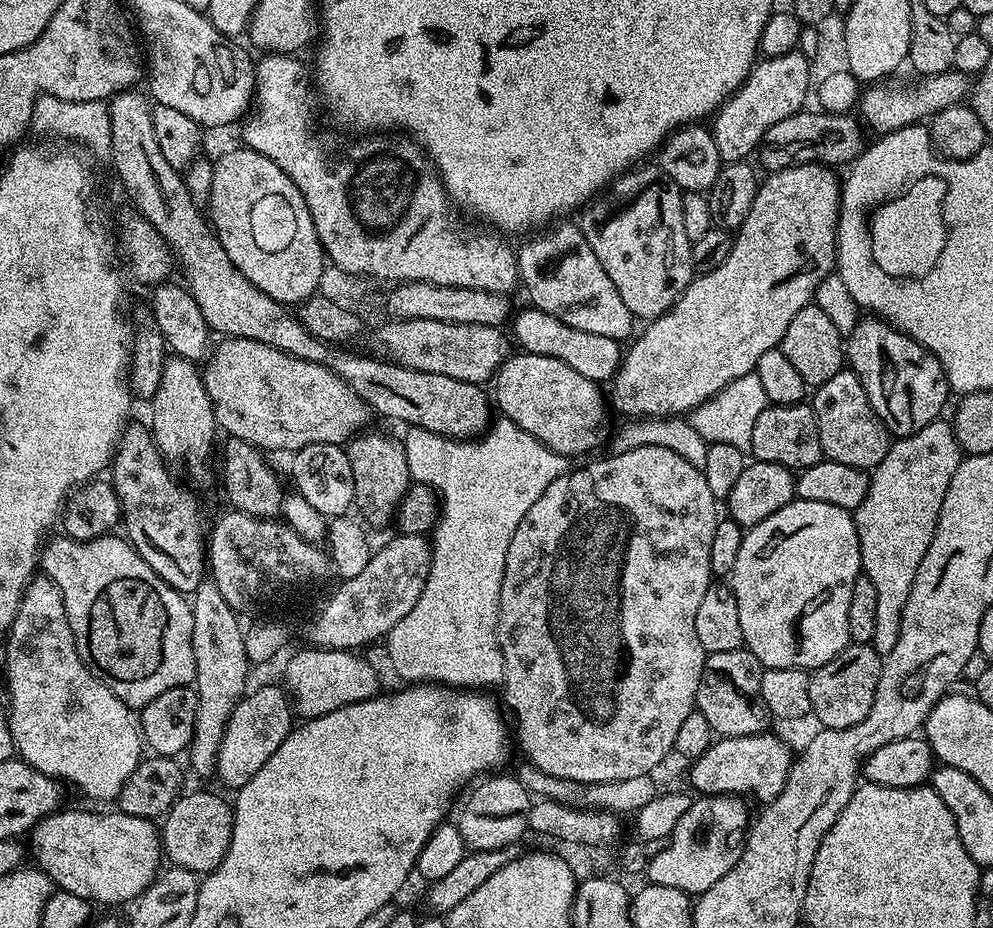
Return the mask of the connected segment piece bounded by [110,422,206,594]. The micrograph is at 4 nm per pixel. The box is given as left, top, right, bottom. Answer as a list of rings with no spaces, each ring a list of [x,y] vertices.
[[[135,422],[129,423],[124,429],[124,433],[120,436],[120,442],[116,446],[116,451],[112,454],[112,462],[110,465],[110,483],[113,490],[118,494],[120,499],[120,511],[122,513],[122,528],[125,528],[127,539],[130,541],[133,548],[142,559],[149,564],[150,567],[156,571],[156,573],[167,582],[170,587],[175,588],[177,592],[181,594],[192,594],[201,583],[206,580],[206,524],[204,528],[204,520],[200,517],[200,504],[183,488],[180,484],[175,484],[172,481],[172,476],[168,473],[169,465],[166,463],[163,456],[161,456],[159,450],[156,449],[156,441],[152,438],[152,433],[147,427],[144,428],[140,424]]]

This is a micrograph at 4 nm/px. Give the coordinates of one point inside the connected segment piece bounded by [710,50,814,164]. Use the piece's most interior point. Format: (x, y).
(777, 87)

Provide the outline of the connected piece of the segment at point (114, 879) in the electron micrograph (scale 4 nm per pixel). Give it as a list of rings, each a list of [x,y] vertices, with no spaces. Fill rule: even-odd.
[[[65,807],[41,820],[30,833],[30,856],[59,891],[78,894],[93,905],[135,901],[162,868],[162,849],[157,825],[119,810],[79,812]],[[161,860],[161,864],[160,864]],[[128,900],[128,901],[127,901]]]

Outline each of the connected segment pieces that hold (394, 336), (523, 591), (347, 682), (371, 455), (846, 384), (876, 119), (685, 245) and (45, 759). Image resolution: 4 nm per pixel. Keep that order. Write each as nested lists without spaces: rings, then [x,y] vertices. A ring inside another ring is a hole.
[[[434,319],[390,320],[378,332],[377,344],[387,357],[404,368],[443,374],[467,384],[485,385],[511,355],[509,335],[498,326],[450,323]]]
[[[639,446],[638,449],[629,450],[626,453],[606,456],[605,460],[596,460],[593,464],[582,465],[581,468],[573,467],[571,470],[563,472],[558,478],[554,478],[554,482],[550,482],[550,486],[546,486],[542,498],[538,498],[538,502],[534,502],[534,506],[530,506],[530,510],[526,510],[526,518],[522,518],[522,522],[518,522],[518,530],[514,530],[514,538],[510,538],[510,550],[506,554],[506,570],[502,578],[498,622],[496,623],[496,633],[504,659],[504,679],[502,681],[504,700],[502,699],[502,704],[507,711],[509,708],[516,715],[514,740],[515,743],[516,740],[520,743],[520,748],[524,751],[523,759],[532,764],[536,770],[553,775],[554,778],[573,779],[574,782],[582,784],[596,783],[596,764],[612,764],[612,744],[628,744],[628,728],[636,728],[636,724],[652,724],[652,704],[656,704],[656,700],[660,700],[660,696],[696,696],[692,693],[692,684],[698,684],[702,678],[706,653],[702,642],[698,642],[698,633],[694,631],[694,614],[698,614],[698,602],[702,602],[706,590],[714,582],[710,566],[710,545],[714,542],[714,530],[718,519],[718,513],[716,513],[718,497],[710,494],[710,485],[706,483],[703,471],[682,458],[682,454],[675,453],[674,450],[666,449],[663,446]]]
[[[305,649],[289,660],[284,681],[293,709],[301,719],[321,717],[342,706],[369,700],[379,693],[378,676],[373,666],[359,657],[359,653],[347,649]]]
[[[365,430],[352,437],[346,445],[350,474],[354,482],[355,511],[360,511],[359,519],[369,529],[380,528],[393,519],[397,505],[406,494],[410,485],[404,445],[399,439],[387,436],[384,432]]]
[[[841,370],[838,374],[834,374],[834,378],[830,378],[830,382],[819,385],[813,392],[816,393],[813,394],[812,400],[810,396],[810,407],[816,415],[818,438],[822,442],[822,450],[827,459],[842,462],[842,466],[871,470],[882,462],[882,458],[886,458],[890,433],[878,418],[878,414],[874,414],[870,406],[870,398],[866,398],[866,390],[862,390],[862,382],[856,377],[855,372]]]
[[[949,70],[942,74],[934,74],[933,76],[922,76],[913,79],[913,84],[909,88],[895,88],[894,85],[888,84],[892,82],[880,82],[863,93],[858,101],[858,116],[861,121],[869,129],[870,127],[876,131],[876,134],[886,132],[896,132],[900,128],[909,128],[911,124],[920,124],[927,121],[929,118],[938,115],[942,110],[946,110],[950,106],[961,103],[969,95],[970,78],[964,72]]]
[[[636,166],[616,177],[583,209],[584,217],[578,220],[584,232],[586,242],[590,242],[590,250],[594,250],[598,262],[602,262],[602,270],[610,274],[610,282],[622,294],[622,302],[632,312],[633,317],[641,321],[656,320],[666,310],[674,306],[674,302],[686,290],[686,286],[694,279],[692,267],[692,241],[686,238],[686,229],[682,226],[682,198],[684,192],[676,185],[674,178],[666,174],[658,166]]]
[[[37,574],[32,577],[31,582],[28,583],[26,590],[22,594],[22,602],[18,606],[18,614],[14,618],[11,628],[6,633],[6,639],[8,639],[8,649],[4,652],[4,664],[8,667],[8,705],[6,705],[6,711],[8,713],[10,734],[12,735],[12,741],[16,743],[16,752],[19,759],[24,760],[34,770],[59,780],[65,785],[73,784],[82,795],[89,796],[92,800],[115,801],[120,795],[126,778],[130,778],[130,774],[134,774],[134,770],[139,766],[146,752],[146,745],[140,731],[140,721],[137,713],[129,708],[128,705],[123,704],[114,694],[114,690],[107,688],[82,662],[82,658],[76,649],[74,634],[70,630],[70,622],[66,618],[66,606],[62,602],[62,594],[50,577],[43,574]]]

